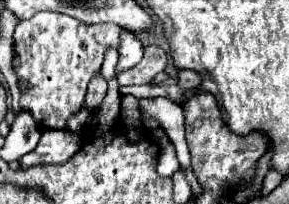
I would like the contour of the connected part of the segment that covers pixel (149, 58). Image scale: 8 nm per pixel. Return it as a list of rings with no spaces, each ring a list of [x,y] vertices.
[[[145,47],[145,57],[141,63],[129,71],[123,71],[117,81],[119,85],[143,85],[151,83],[167,65],[167,53],[161,47]]]

